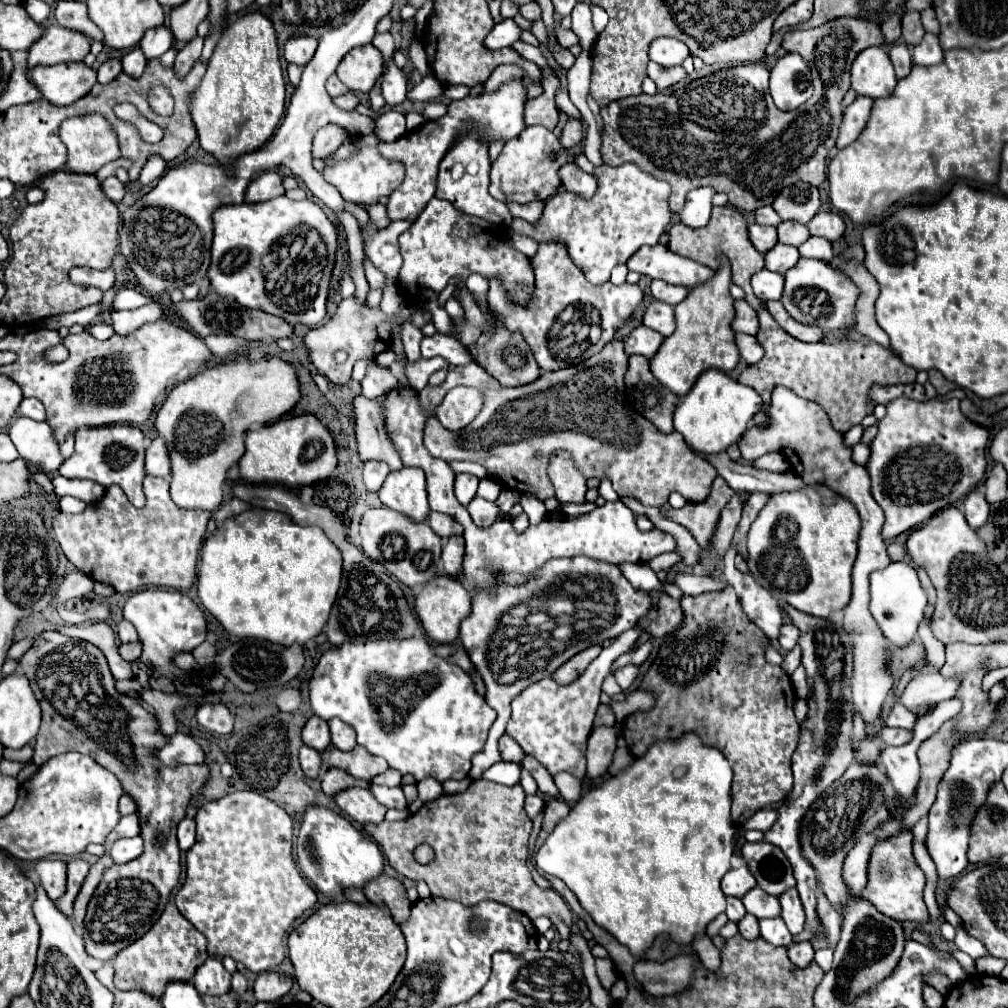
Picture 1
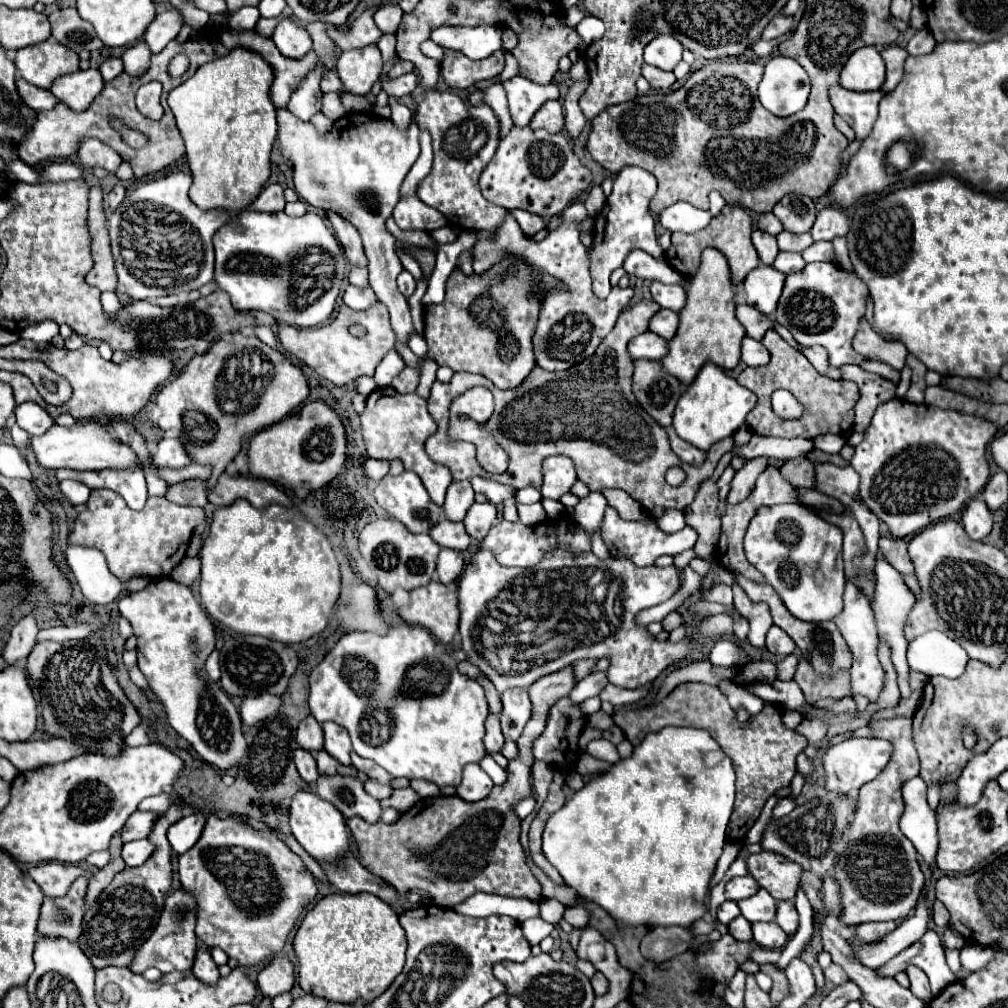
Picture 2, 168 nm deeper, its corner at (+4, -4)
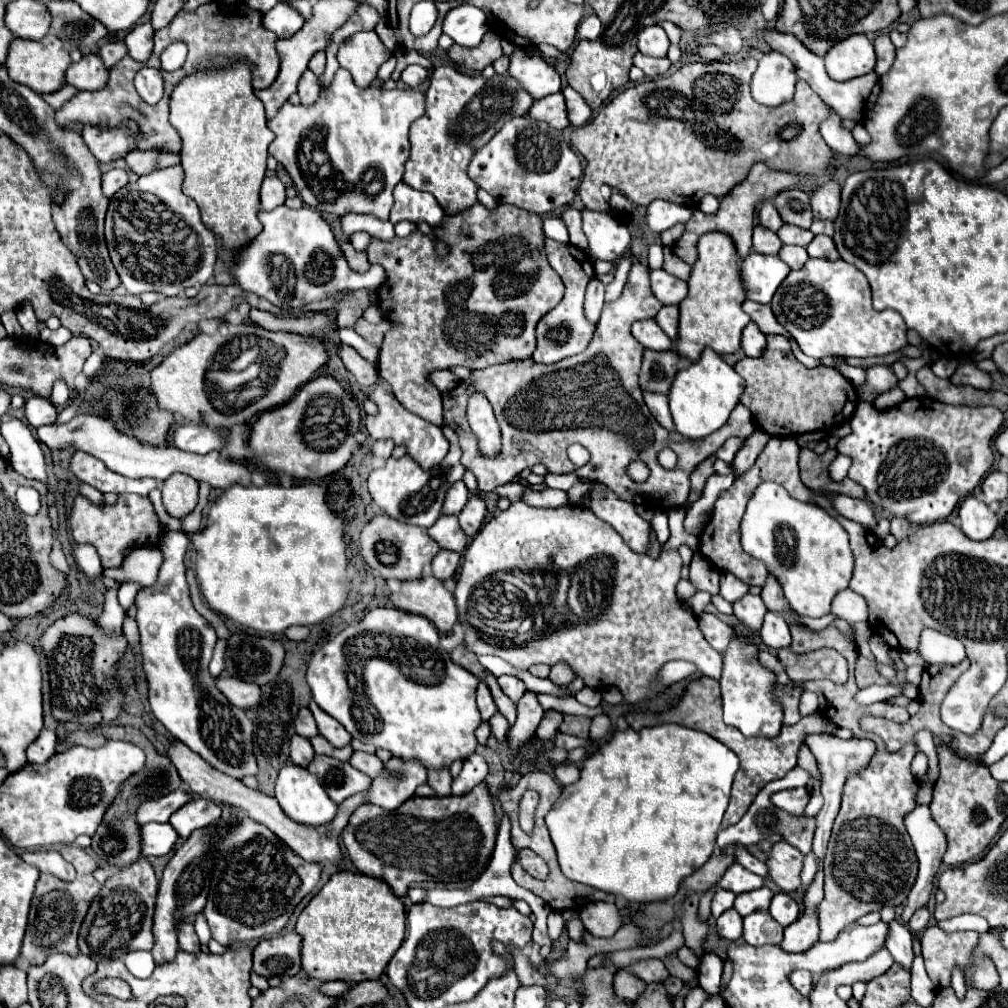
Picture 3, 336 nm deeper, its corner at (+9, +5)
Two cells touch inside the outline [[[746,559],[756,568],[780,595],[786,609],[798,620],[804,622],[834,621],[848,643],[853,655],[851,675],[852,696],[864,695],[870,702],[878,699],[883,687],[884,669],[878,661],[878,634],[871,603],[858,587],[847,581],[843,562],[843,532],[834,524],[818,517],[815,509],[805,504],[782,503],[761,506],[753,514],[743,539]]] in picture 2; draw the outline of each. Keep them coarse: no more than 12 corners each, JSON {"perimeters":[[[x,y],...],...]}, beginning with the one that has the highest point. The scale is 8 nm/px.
{"perimeters":[[[805,504],[761,506],[746,559],[804,622],[833,621],[843,532]],[[847,581],[834,624],[853,655],[852,696],[878,699],[884,669],[871,603]]]}

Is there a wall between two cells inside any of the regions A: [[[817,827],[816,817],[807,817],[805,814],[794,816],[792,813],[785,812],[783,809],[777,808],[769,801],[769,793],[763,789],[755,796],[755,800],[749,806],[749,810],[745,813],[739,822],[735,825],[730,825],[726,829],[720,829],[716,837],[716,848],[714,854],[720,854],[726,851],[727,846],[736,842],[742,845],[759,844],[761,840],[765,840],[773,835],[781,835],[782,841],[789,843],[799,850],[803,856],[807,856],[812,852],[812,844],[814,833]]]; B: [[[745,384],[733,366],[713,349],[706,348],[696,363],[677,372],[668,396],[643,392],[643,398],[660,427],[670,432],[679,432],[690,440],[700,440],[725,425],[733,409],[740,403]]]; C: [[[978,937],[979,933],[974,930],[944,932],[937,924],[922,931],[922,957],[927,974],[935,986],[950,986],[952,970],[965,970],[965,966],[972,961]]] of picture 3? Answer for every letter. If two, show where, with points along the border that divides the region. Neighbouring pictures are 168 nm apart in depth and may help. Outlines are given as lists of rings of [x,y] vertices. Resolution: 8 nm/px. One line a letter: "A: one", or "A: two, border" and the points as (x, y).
A: one
B: two, border (668, 396), (669, 415), (676, 431)
C: one

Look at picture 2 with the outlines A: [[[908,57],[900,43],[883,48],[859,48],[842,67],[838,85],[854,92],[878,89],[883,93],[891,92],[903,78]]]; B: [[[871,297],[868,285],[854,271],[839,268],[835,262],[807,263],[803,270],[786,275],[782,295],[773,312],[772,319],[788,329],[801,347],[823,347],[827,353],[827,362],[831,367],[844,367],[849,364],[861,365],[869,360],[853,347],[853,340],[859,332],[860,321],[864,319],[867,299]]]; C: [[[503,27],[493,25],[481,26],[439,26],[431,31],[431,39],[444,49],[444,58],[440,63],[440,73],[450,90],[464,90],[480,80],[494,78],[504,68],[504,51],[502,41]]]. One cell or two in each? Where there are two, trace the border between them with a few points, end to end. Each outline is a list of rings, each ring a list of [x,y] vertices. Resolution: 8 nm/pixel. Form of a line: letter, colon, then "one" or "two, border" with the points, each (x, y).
A: two, border (880, 48), (878, 52), (883, 60), (885, 71), (879, 89)
B: one
C: two, border (444, 49), (457, 50), (471, 59), (482, 59), (494, 50), (502, 50)

